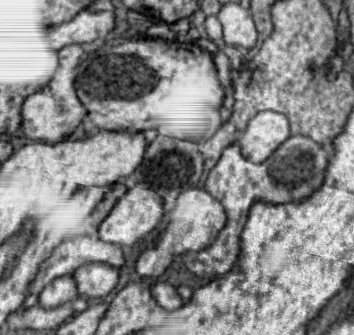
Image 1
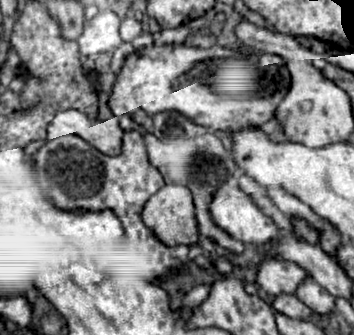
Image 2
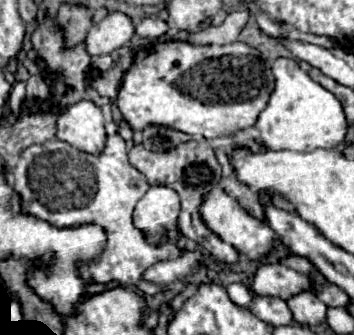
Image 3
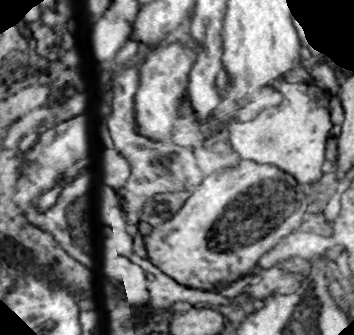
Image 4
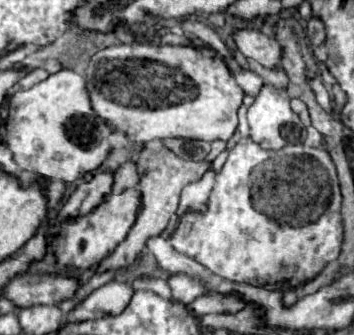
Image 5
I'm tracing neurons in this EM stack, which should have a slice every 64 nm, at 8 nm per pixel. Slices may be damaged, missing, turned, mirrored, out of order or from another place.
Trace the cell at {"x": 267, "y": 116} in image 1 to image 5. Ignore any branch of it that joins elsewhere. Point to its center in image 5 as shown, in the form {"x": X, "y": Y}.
{"x": 271, "y": 125}

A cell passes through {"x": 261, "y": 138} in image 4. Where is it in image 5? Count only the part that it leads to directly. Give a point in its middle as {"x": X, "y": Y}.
{"x": 51, "y": 129}

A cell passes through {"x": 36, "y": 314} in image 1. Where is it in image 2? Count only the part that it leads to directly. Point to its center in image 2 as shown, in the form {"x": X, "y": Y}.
{"x": 292, "y": 306}

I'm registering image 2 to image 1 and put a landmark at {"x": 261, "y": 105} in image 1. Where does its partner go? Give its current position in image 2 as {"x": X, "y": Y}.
{"x": 78, "y": 108}

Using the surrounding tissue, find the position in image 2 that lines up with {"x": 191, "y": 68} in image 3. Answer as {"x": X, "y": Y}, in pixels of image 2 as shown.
{"x": 177, "y": 71}

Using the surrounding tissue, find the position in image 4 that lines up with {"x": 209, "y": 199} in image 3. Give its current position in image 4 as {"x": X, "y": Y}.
{"x": 151, "y": 137}

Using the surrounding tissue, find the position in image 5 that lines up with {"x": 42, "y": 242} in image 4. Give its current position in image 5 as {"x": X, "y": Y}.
{"x": 349, "y": 211}

